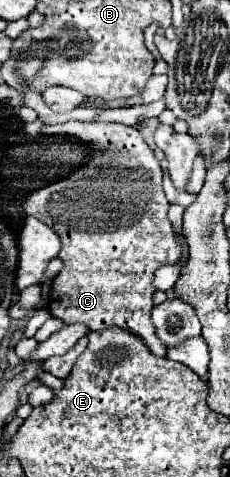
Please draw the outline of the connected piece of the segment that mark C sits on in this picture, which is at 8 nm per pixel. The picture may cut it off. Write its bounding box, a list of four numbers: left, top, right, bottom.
[23,122,181,356]

